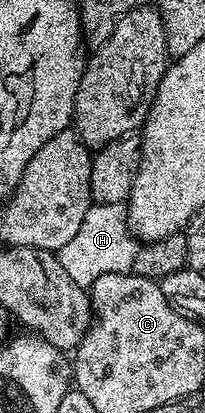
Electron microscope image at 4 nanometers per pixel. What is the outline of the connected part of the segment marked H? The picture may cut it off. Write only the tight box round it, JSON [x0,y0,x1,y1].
[58,204,138,290]

